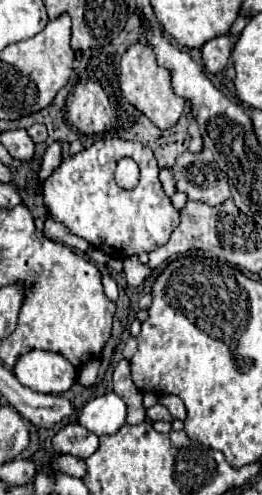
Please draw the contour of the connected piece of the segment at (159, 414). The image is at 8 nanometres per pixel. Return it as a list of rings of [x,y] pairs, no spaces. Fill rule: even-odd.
[[[155,404],[153,408],[149,408],[147,410],[147,418],[149,420],[165,420],[165,422],[173,422],[173,418],[171,418],[171,414],[169,414],[169,410],[165,408],[165,406],[161,406],[161,404]]]

